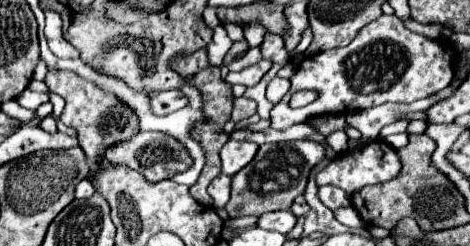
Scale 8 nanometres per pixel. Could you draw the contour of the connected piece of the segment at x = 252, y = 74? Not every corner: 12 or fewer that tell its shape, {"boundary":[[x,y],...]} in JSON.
{"boundary":[[269,59],[239,71],[227,73],[229,85],[253,87],[271,69]]}

